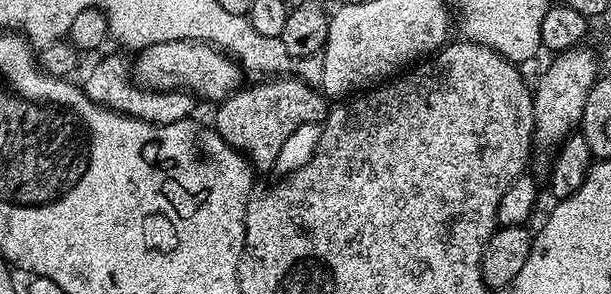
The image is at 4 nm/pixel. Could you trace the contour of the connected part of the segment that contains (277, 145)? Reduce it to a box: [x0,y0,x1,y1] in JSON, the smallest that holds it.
[212,75,328,174]

